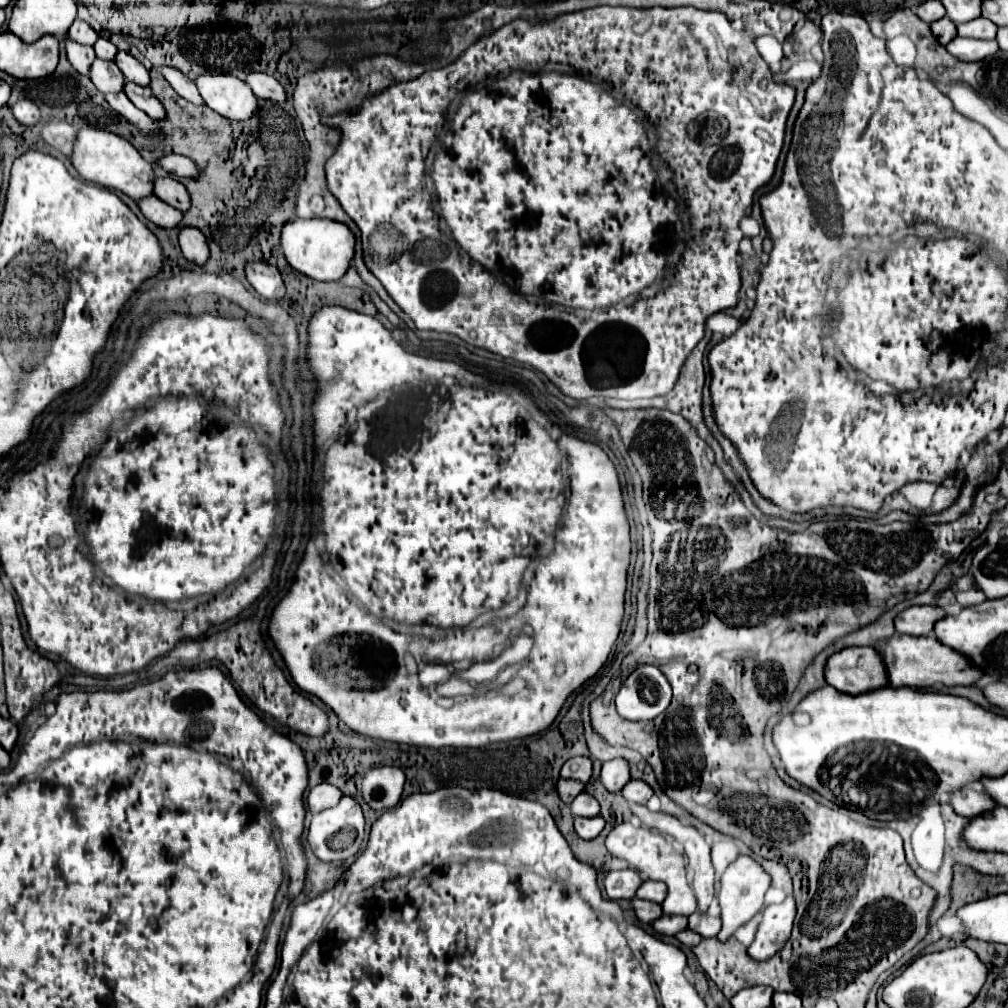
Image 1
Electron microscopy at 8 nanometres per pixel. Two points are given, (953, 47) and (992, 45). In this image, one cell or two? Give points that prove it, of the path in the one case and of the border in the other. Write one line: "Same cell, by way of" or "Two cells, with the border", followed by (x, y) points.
Same cell, by way of (973, 45)

